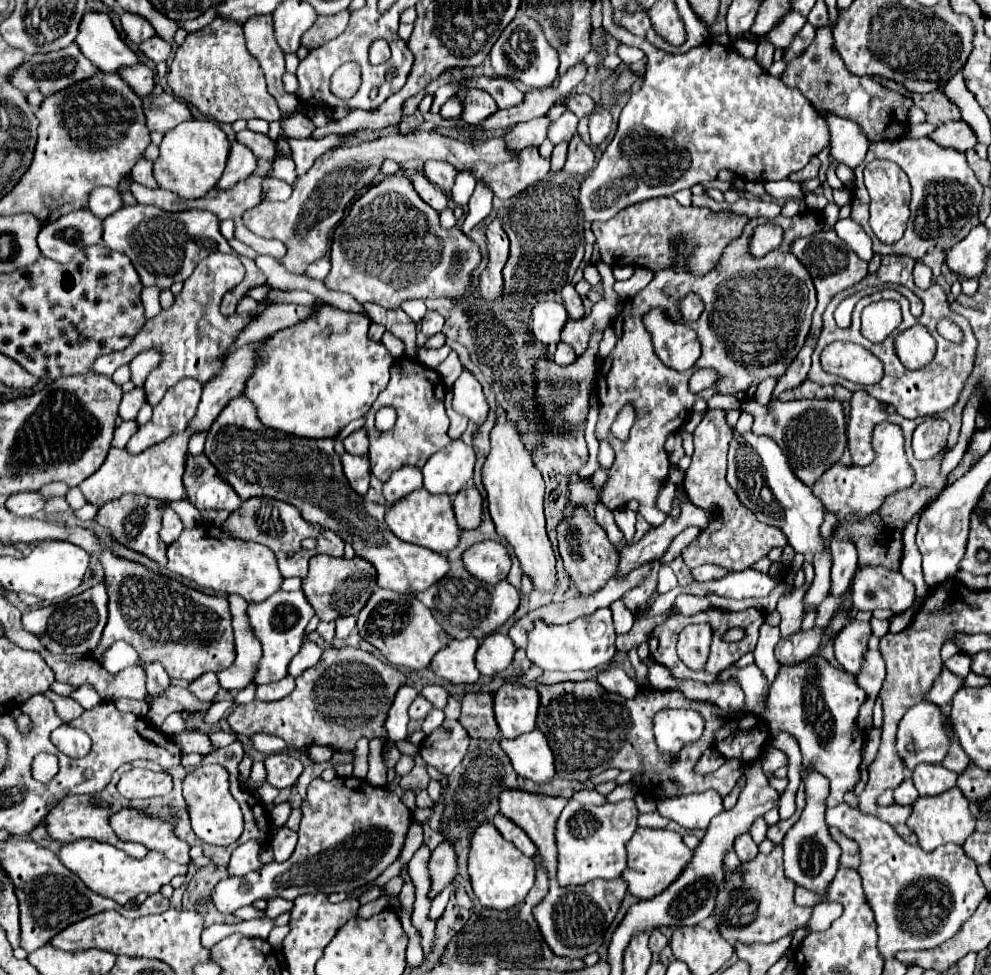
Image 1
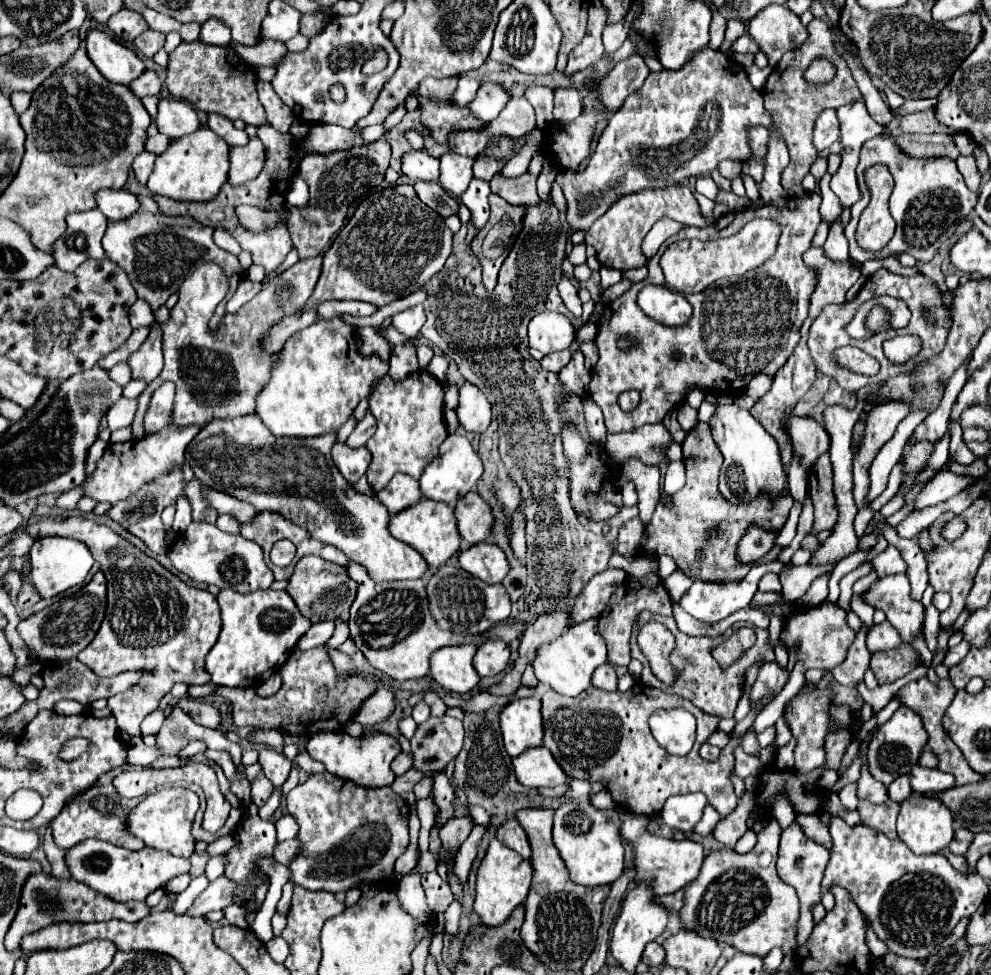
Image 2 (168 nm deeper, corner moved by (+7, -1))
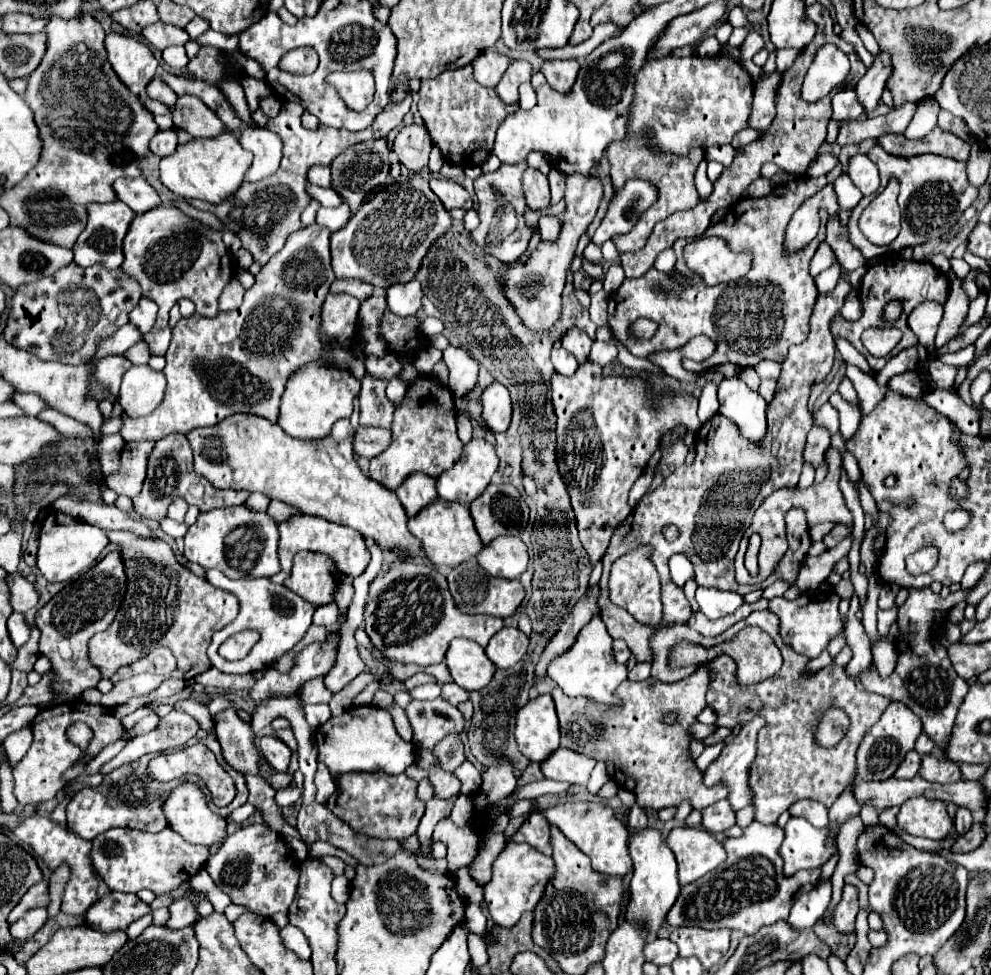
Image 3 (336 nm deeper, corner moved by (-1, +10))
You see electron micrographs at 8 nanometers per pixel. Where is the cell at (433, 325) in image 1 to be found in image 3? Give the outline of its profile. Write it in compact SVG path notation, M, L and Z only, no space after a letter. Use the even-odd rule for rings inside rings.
M409 280L407 284L391 284L387 288L387 308L397 316L413 316L421 310L421 284Z

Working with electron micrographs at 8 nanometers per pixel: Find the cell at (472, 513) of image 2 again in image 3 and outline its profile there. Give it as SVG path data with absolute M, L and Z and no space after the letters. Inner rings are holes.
M489 484L479 500L471 502L475 528L485 544L497 536L515 536L529 524L529 506L523 494L511 484Z

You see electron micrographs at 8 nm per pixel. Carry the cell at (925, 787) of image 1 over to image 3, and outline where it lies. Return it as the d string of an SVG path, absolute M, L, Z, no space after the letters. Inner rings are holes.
M927 754L921 760L919 776L925 780L931 780L931 782L939 782L939 784L953 784L961 778L961 770L955 762L941 760L933 754Z

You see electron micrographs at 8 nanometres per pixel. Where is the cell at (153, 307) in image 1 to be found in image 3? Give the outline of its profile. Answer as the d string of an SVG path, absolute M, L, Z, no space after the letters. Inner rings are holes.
M139 300L137 308L129 314L129 324L133 324L141 334L151 330L151 324L155 324L157 316L157 304L151 300Z

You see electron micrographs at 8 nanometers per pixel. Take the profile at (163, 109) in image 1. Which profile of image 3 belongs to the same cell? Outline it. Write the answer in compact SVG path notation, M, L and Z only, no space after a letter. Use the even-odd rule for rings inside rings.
M181 96L175 104L173 114L173 122L179 130L189 132L193 138L215 138L219 134L223 134L227 128L225 124L215 116L215 112L211 112L199 98L195 96ZM183 108L191 108L191 114L185 118L181 112Z

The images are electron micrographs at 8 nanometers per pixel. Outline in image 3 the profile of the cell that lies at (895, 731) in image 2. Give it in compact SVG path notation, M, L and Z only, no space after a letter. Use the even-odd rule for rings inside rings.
M891 702L885 712L881 714L881 718L877 720L877 724L873 724L867 732L867 736L863 738L863 744L859 746L857 752L857 776L861 780L887 780L895 774L895 770L899 768L901 760L905 758L905 754L915 746L917 736L921 734L921 720L919 716L915 716L905 704L899 702Z

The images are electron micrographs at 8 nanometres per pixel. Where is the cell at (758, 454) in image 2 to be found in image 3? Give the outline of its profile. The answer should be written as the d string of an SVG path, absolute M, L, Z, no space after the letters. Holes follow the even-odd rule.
M739 376L723 378L719 384L719 414L733 420L741 434L759 442L767 432L767 402L753 392Z

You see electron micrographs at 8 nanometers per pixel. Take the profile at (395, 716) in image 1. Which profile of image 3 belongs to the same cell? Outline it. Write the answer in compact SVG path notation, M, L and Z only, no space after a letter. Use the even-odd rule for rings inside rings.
M377 680L371 682L371 684L367 684L367 688L365 688L361 694L355 696L355 704L371 704L373 694L375 694L377 688L379 688L379 682L377 682Z

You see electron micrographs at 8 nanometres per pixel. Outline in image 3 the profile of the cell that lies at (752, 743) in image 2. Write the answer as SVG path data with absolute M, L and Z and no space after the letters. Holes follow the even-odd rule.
M753 718L751 722L747 722L737 736L733 736L729 742L725 742L721 754L707 766L705 774L703 774L703 784L705 786L717 786L717 784L725 784L729 788L729 804L731 808L739 810L739 808L745 808L751 804L751 790L747 786L747 772L749 772L749 766L755 758L755 752L757 752L757 732L759 728L765 726L765 720L763 718Z

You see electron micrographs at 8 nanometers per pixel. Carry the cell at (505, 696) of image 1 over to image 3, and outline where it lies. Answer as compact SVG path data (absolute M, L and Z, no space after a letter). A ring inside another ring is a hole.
M543 694L527 702L517 712L515 738L519 744L519 752L531 762L539 764L559 748L561 732L551 694Z

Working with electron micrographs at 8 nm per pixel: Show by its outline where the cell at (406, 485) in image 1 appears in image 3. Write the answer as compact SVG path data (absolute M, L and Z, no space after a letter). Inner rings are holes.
M413 474L409 476L397 490L395 494L399 496L405 512L409 518L417 516L423 508L427 508L435 498L435 478L431 476L423 476L423 474Z

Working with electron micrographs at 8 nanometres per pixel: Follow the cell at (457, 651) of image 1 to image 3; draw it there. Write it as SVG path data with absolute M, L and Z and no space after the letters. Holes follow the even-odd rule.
M455 638L451 642L445 662L453 680L469 692L485 688L497 672L497 666L487 658L485 650L467 638Z

